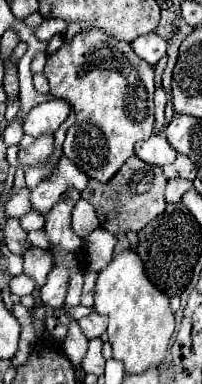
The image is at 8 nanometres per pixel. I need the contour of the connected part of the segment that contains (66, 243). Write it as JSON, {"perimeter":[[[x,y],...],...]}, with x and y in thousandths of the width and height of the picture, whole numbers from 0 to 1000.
{"perimeter":[[[342,490],[282,526],[252,552],[223,563],[223,602],[252,620],[252,656],[342,651],[391,656],[411,646],[411,625],[351,599],[351,552],[361,536],[391,526],[401,505],[371,490]]]}

